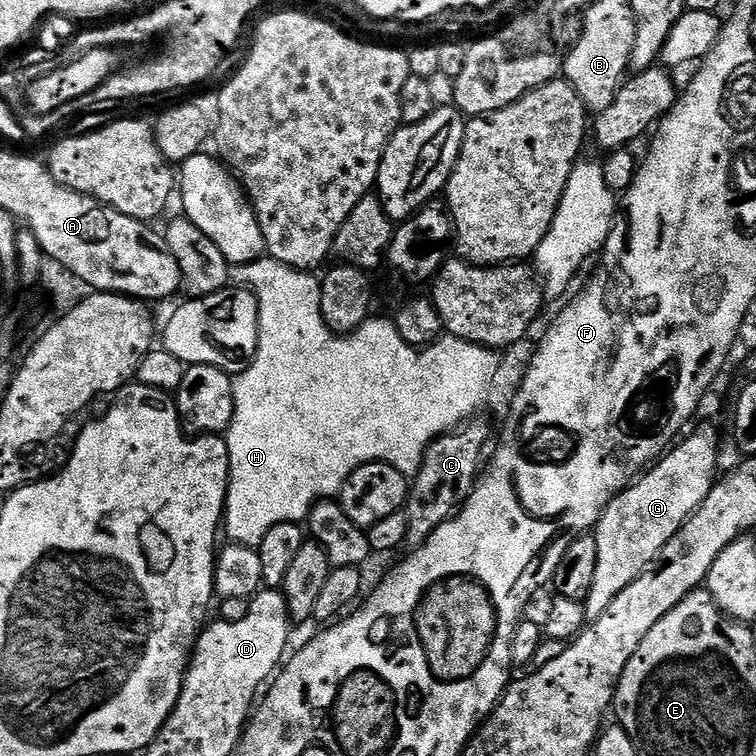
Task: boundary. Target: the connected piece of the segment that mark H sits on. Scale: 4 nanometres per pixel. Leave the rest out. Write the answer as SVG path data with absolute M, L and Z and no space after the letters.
M261 258L250 262L249 264L238 264L229 267L228 278L233 285L243 286L253 293L257 298L258 306L258 344L256 358L253 363L240 375L235 377L232 385L232 393L234 394L234 418L230 422L226 433L226 439L228 442L228 497L224 503L224 515L222 517L222 528L226 533L228 531L227 539L233 544L245 544L251 548L259 549L262 538L266 538L266 533L269 530L274 530L274 526L282 526L283 524L300 524L307 521L308 515L312 513L312 507L315 504L319 504L321 500L325 498L335 497L341 490L342 486L346 482L346 478L350 478L350 474L354 474L354 470L358 470L358 466L363 464L389 464L394 466L394 470L398 470L402 475L409 478L414 478L418 474L418 470L422 466L424 461L424 455L426 450L432 445L432 441L437 436L445 436L446 433L451 432L465 423L473 414L484 404L484 399L488 396L488 391L492 388L492 383L496 380L496 375L500 372L500 360L495 351L491 348L483 348L477 344L471 344L465 340L458 339L457 336L449 336L447 334L440 337L435 344L431 344L428 348L411 348L406 342L402 342L402 334L398 334L395 323L391 319L388 320L376 320L376 318L368 319L360 328L358 334L351 336L337 336L335 332L331 332L326 326L326 322L322 318L322 310L320 309L320 280L311 271L304 271L302 269L291 268L286 266L282 262L271 258Z

